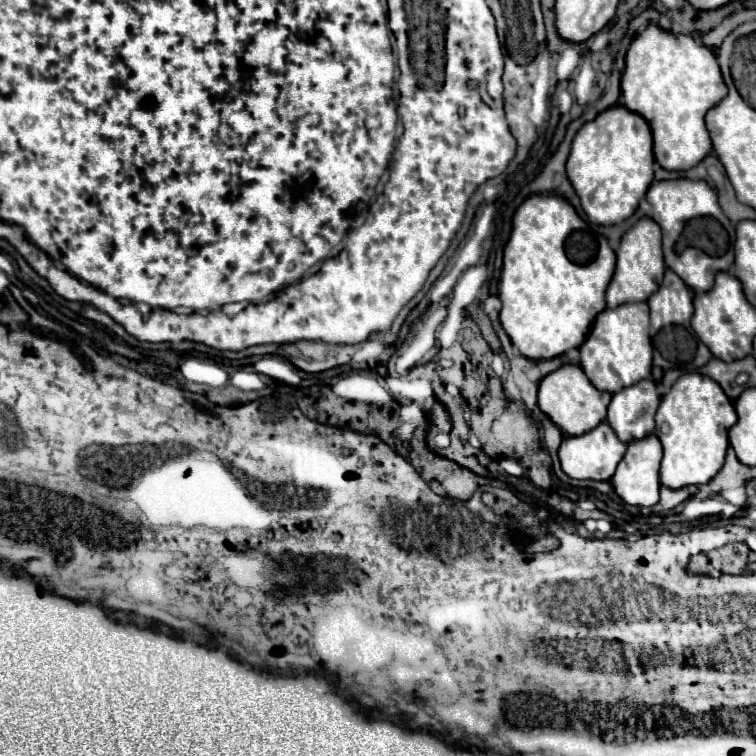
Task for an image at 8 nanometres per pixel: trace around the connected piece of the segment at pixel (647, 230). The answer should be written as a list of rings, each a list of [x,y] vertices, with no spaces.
[[[642,218],[636,226],[632,226],[624,236],[616,250],[618,262],[614,278],[606,290],[608,308],[616,308],[628,302],[646,302],[658,288],[664,278],[664,260],[662,260],[662,244],[660,244],[660,226],[654,220]]]

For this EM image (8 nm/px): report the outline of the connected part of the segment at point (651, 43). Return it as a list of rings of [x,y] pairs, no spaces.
[[[650,24],[632,40],[622,74],[622,104],[648,122],[654,136],[654,156],[664,170],[690,170],[712,152],[704,114],[726,94],[716,54],[692,36],[664,32]]]

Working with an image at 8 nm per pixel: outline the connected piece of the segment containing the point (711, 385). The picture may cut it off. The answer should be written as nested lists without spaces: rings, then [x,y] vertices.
[[[684,374],[662,398],[656,412],[656,436],[664,446],[660,482],[678,490],[690,484],[710,482],[724,466],[728,450],[728,430],[736,424],[734,404],[720,384],[702,374]]]

